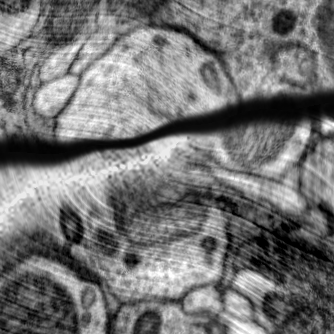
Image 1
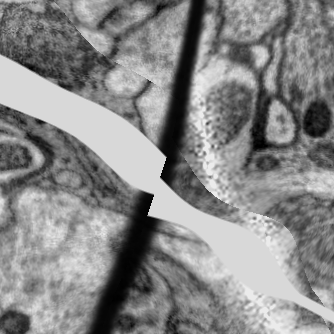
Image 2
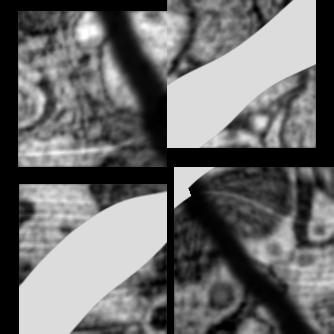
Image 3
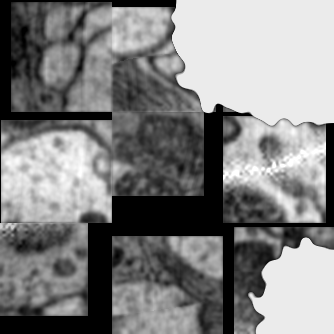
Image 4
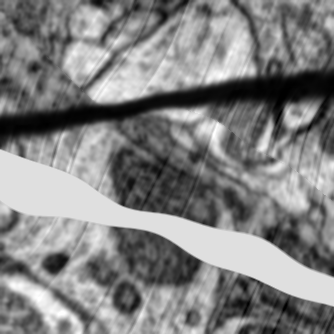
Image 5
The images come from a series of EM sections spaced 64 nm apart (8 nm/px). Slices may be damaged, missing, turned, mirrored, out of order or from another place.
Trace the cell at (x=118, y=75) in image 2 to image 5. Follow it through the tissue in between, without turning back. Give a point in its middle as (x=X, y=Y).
(x=83, y=62)

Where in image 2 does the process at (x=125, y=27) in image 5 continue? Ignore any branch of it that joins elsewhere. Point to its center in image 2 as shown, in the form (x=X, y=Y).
(x=137, y=14)

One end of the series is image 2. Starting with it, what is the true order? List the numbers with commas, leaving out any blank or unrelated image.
2, 3, 4, 1, 5

